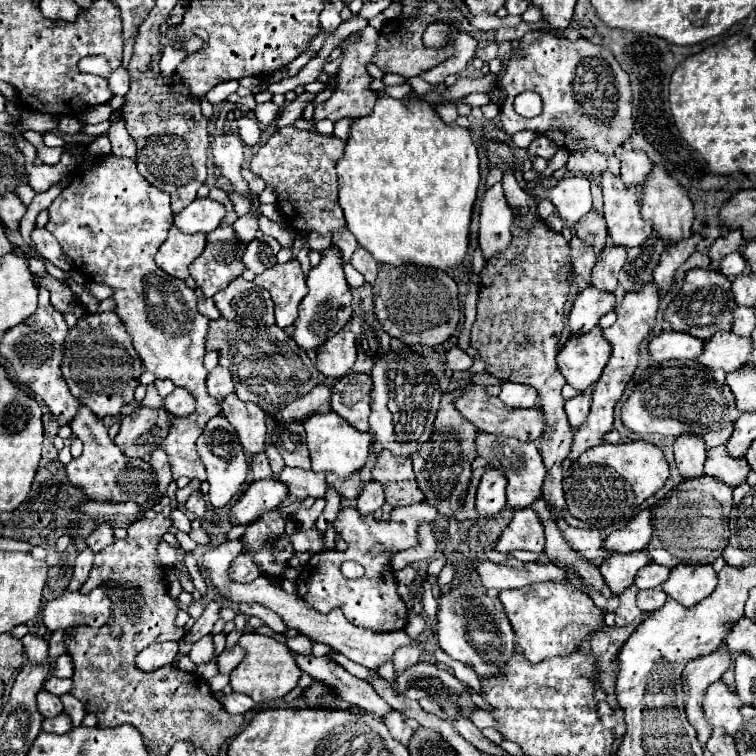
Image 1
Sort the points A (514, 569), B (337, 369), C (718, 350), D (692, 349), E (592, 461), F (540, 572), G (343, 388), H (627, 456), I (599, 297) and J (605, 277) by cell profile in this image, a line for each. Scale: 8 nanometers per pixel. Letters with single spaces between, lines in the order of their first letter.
A F
B
C
D
E H
G
I
J

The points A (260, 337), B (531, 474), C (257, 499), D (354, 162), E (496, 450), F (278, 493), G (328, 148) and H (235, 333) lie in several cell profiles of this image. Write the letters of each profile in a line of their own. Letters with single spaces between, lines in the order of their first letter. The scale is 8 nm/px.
A H
B E
C F
D
G

